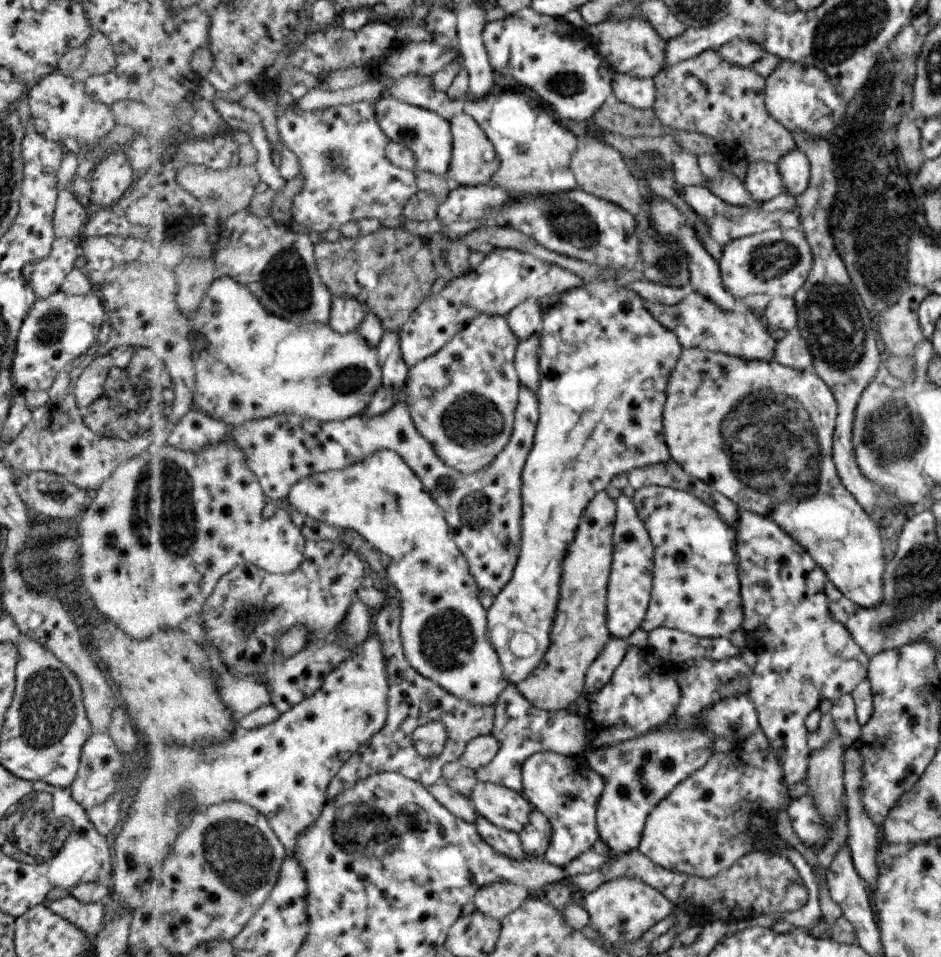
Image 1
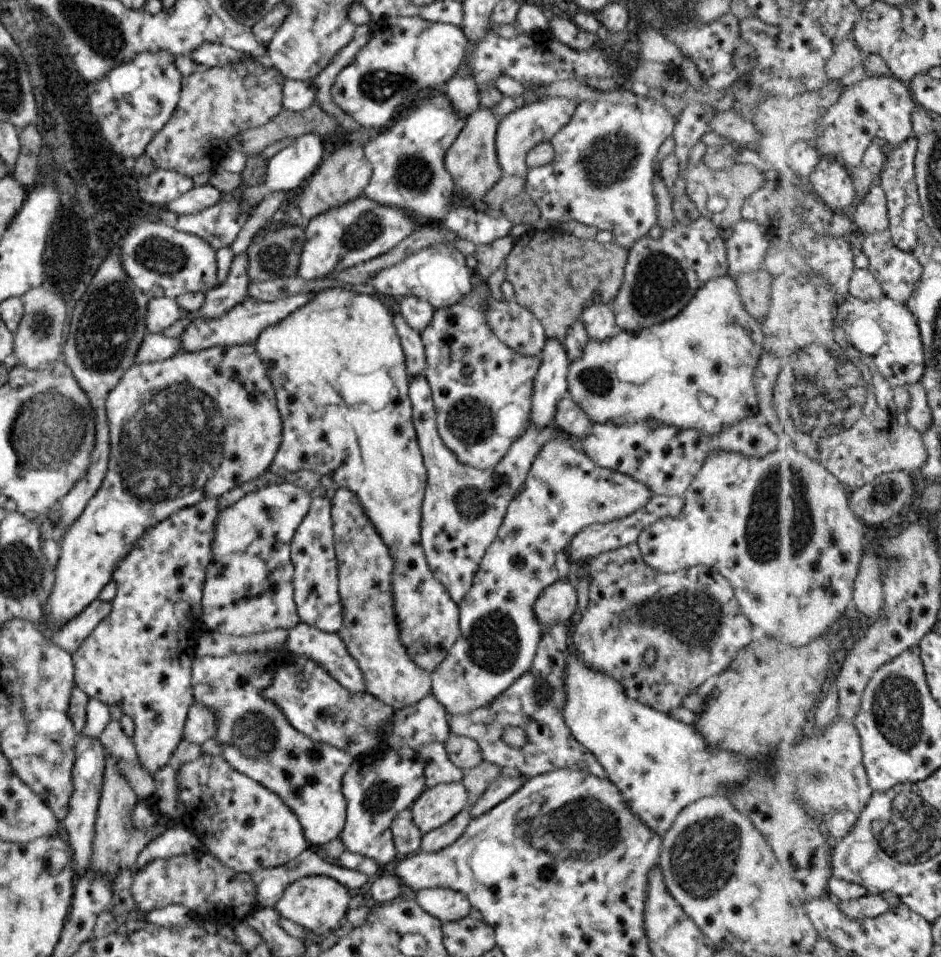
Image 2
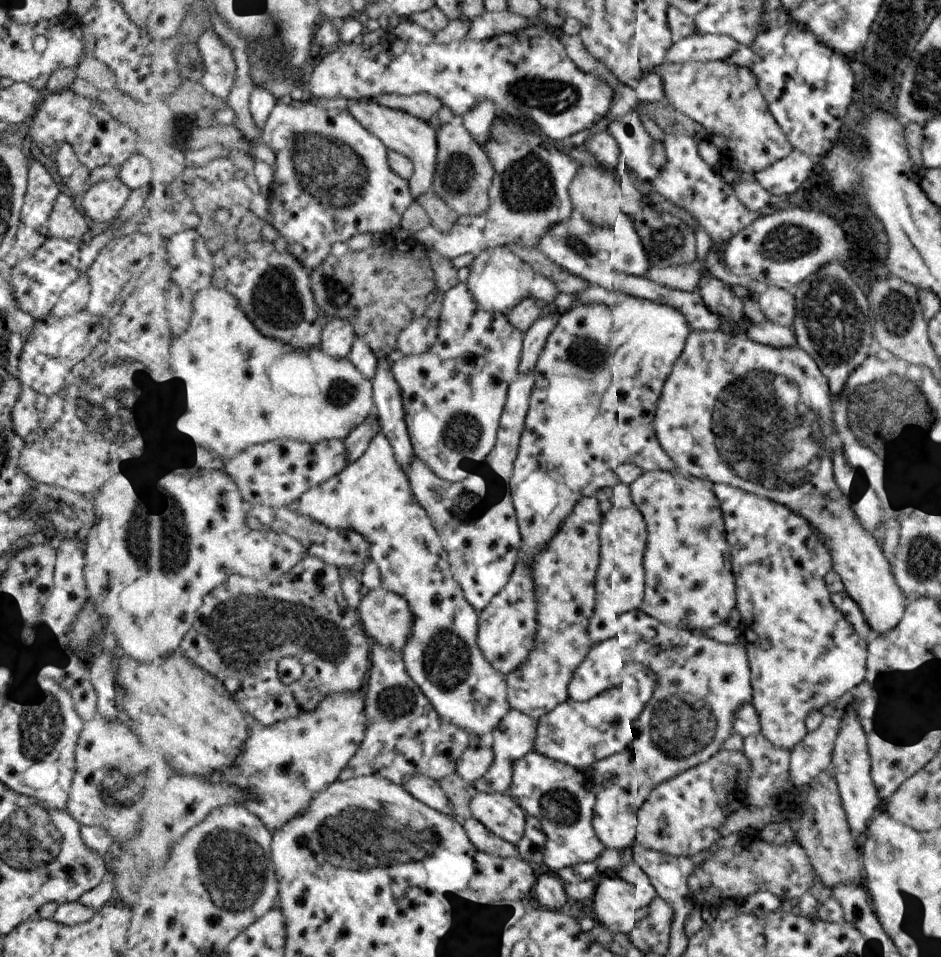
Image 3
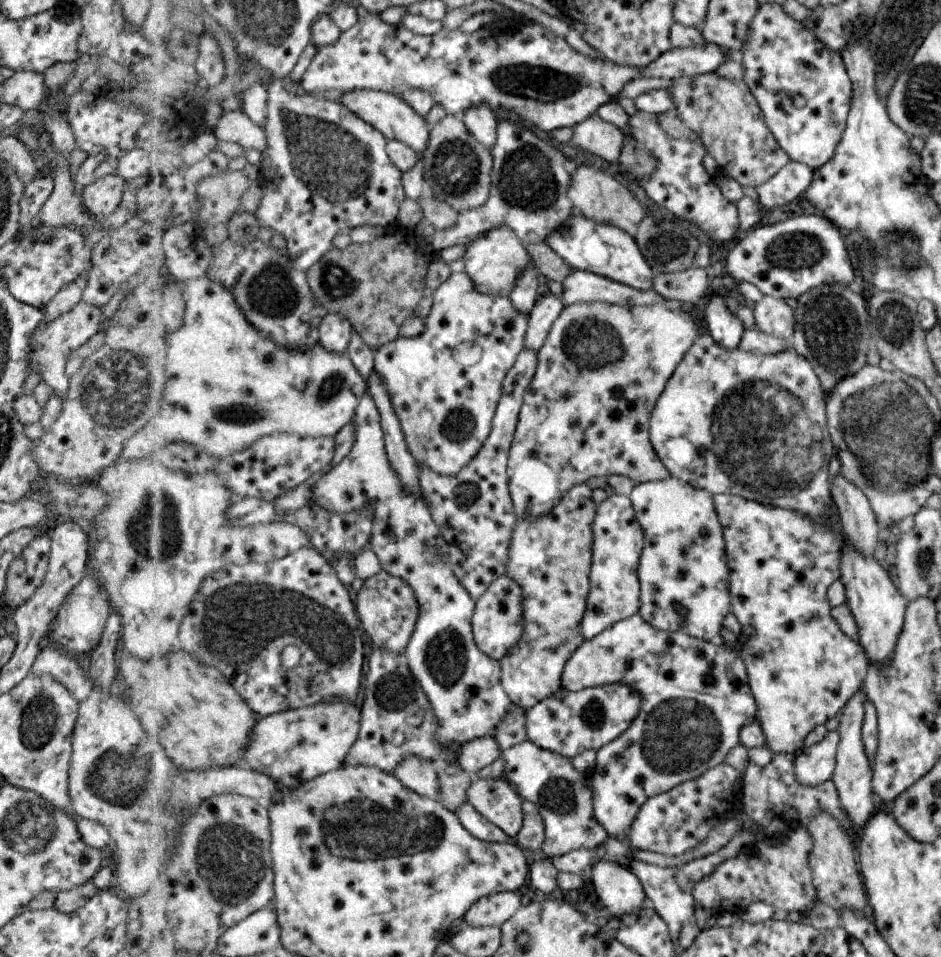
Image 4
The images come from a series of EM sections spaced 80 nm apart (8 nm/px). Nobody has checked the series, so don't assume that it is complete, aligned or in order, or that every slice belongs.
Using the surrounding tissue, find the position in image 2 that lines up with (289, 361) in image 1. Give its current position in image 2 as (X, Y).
(651, 361)

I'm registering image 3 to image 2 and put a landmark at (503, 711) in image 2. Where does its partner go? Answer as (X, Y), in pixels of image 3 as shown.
(437, 721)

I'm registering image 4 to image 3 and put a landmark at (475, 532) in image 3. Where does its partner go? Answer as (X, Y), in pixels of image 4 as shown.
(475, 522)

